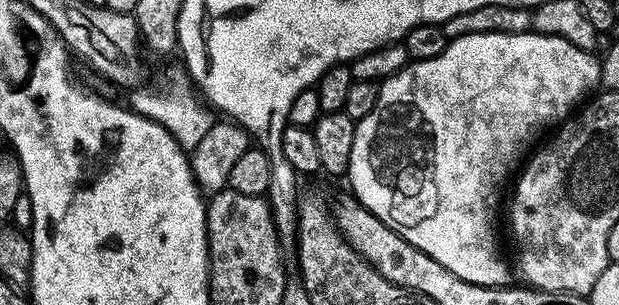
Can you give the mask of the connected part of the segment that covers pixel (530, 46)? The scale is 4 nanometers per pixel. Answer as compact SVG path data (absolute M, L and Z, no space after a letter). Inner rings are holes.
M535 31L522 35L491 33L490 35L466 35L455 38L449 44L448 50L442 55L438 55L438 59L409 64L408 68L380 85L378 107L374 107L374 111L370 115L366 115L366 119L362 119L356 127L354 156L350 158L350 171L347 175L347 180L352 181L353 190L351 189L351 192L356 200L365 205L379 221L386 223L386 227L390 227L398 235L402 235L402 239L406 239L406 243L410 243L426 255L430 255L430 259L442 263L442 267L446 267L446 271L458 275L458 279L462 279L466 283L474 283L478 287L505 288L509 284L508 269L510 273L510 265L509 262L507 265L500 258L500 237L496 234L496 220L500 217L500 204L503 201L505 204L506 201L504 188L507 187L508 180L510 180L510 185L513 178L521 172L525 162L529 160L530 154L537 144L535 141L551 125L559 126L561 123L567 122L573 116L577 106L585 100L583 97L595 85L601 84L600 66L601 62L593 54L574 47L574 43L566 43L566 39L547 37Z

